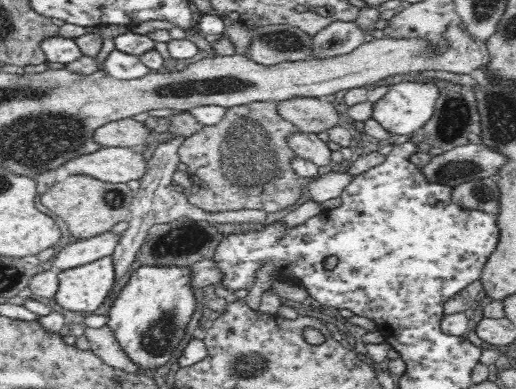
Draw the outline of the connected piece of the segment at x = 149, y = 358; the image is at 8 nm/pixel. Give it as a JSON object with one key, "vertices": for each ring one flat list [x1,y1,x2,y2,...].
{"vertices":[[142,265,131,270,129,280,109,309,107,326,114,332,126,355,140,368,153,370,172,359,172,353,180,345,186,325,196,309,192,288,188,265]]}

